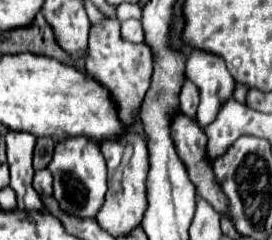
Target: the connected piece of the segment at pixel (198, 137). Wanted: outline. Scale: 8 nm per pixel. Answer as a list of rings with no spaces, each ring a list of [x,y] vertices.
[[[180,110],[172,118],[172,142],[178,150],[180,160],[186,164],[198,196],[208,200],[216,212],[228,216],[228,200],[220,192],[220,186],[216,184],[216,178],[212,174],[212,166],[208,166],[206,160],[206,134],[194,118],[184,116]]]

